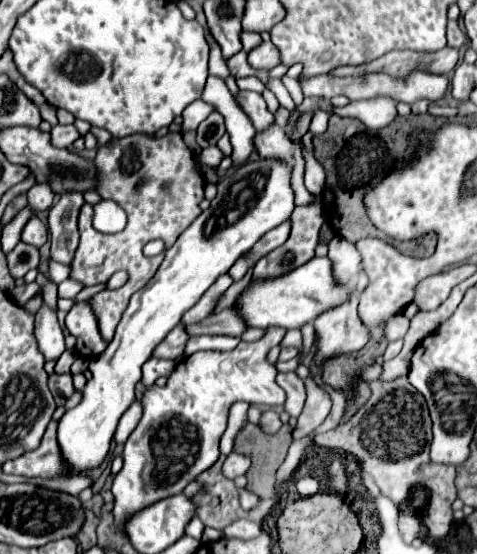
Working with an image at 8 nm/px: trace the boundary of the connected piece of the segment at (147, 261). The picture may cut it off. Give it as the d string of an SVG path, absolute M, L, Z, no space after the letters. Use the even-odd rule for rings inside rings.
M170 132L166 136L150 136L150 134L132 134L126 138L112 138L108 144L100 146L94 164L100 170L100 186L98 194L102 198L116 200L128 214L128 226L116 234L102 234L96 232L92 226L93 206L85 203L78 214L78 228L80 228L80 246L76 250L72 262L70 278L80 280L84 286L108 282L108 278L118 272L126 270L130 274L128 282L120 290L108 290L106 294L96 294L92 300L98 312L100 334L104 340L112 340L116 324L128 306L130 296L140 290L156 272L164 254L158 256L144 256L142 248L150 240L164 240L166 248L170 248L176 238L200 216L200 202L204 200L204 180L194 172L194 160L190 150L186 148L180 132ZM168 184L168 190L162 186Z

